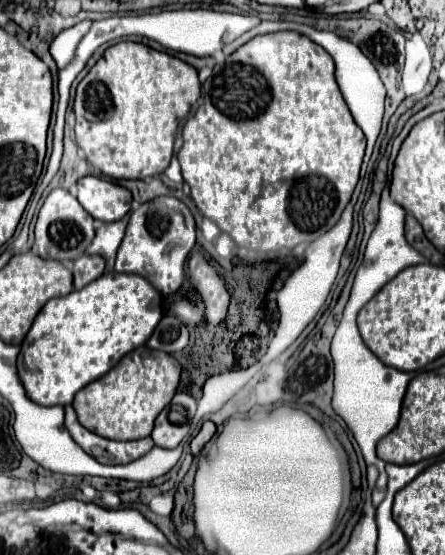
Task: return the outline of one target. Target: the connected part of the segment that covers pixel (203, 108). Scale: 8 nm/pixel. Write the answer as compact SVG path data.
M281 31L281 33L269 33L269 35L259 35L253 37L249 43L239 47L235 53L231 53L225 61L225 67L219 75L213 75L207 79L203 85L203 103L195 111L193 117L187 119L183 127L183 147L177 153L177 159L181 163L183 179L191 189L191 197L195 199L199 211L215 221L221 231L229 233L231 239L239 247L247 249L257 249L257 251L279 251L279 249L293 249L301 243L309 245L323 233L327 233L341 217L343 209L347 207L353 189L359 181L359 171L361 171L361 161L365 155L365 135L357 127L357 123L351 119L349 107L339 91L337 79L335 79L335 63L331 55L317 43L313 43L309 37L295 33L295 31Z

